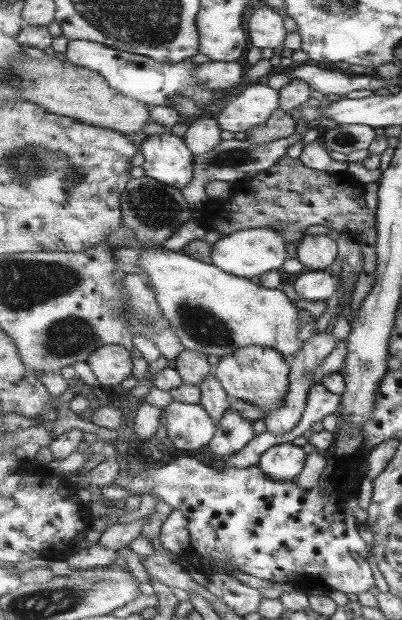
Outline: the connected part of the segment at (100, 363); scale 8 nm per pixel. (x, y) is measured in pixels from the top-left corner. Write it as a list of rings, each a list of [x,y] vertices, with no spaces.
[[[122,345],[98,347],[87,361],[102,388],[115,390],[134,373],[134,357],[130,349]]]

